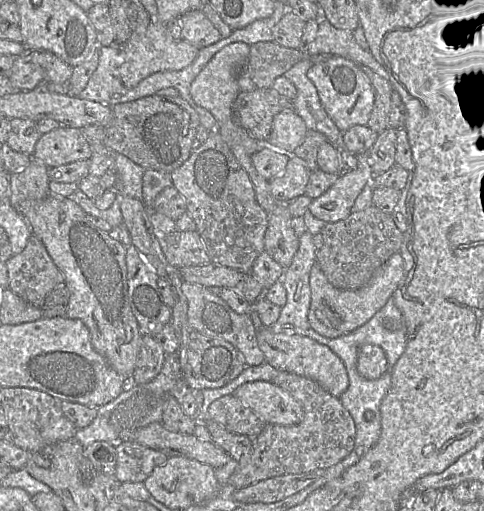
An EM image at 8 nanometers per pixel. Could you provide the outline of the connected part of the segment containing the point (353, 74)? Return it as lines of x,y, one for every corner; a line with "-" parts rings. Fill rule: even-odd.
332,55
324,62
313,64
307,75
317,89
324,110
340,131
368,124
374,105
374,89
360,65
347,57

